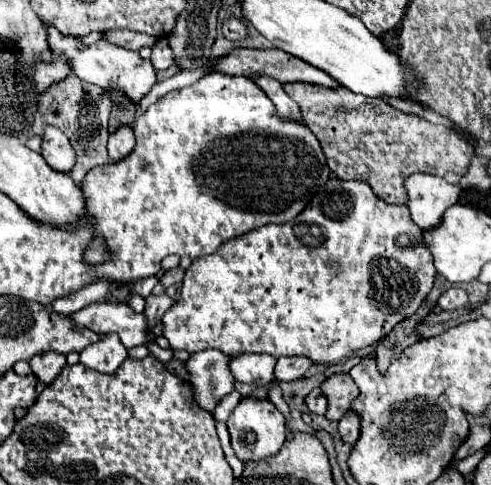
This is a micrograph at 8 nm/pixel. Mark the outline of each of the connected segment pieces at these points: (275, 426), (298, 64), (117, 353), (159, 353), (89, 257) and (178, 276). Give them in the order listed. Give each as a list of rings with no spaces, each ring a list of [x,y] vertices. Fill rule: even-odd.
[[[253,396],[241,398],[241,402],[235,406],[235,410],[231,412],[229,420],[227,420],[227,428],[231,434],[231,446],[237,452],[237,456],[241,458],[241,462],[247,460],[261,460],[267,458],[271,454],[277,454],[285,442],[285,416],[275,408],[273,402],[269,400],[257,400]],[[281,434],[283,434],[283,442],[281,442]]]
[[[239,48],[239,50],[233,50],[229,56],[217,60],[213,64],[213,70],[219,70],[219,72],[227,72],[227,74],[237,74],[237,76],[247,76],[247,78],[253,78],[253,76],[273,76],[277,78],[279,82],[311,82],[311,84],[321,84],[321,86],[327,86],[327,88],[333,88],[333,86],[339,86],[333,78],[329,78],[323,70],[315,70],[315,66],[283,52],[283,50],[245,50],[245,48]]]
[[[105,334],[99,342],[87,346],[87,350],[81,352],[81,362],[101,374],[115,374],[125,358],[127,348],[119,342],[117,334]]]
[[[155,342],[146,344],[146,347],[148,348],[150,354],[155,356],[155,358],[157,358],[159,361],[163,362],[163,364],[173,359],[173,352],[171,349],[163,349]]]
[[[93,236],[87,244],[87,250],[83,254],[83,264],[87,266],[99,266],[111,258],[111,252],[107,250],[107,242],[103,236]]]
[[[181,266],[168,270],[165,274],[160,278],[160,282],[165,287],[169,287],[173,284],[179,283],[183,280],[185,275],[185,270],[182,269]]]

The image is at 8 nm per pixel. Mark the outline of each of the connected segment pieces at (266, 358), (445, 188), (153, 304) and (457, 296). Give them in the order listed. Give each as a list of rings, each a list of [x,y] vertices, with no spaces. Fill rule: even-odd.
[[[237,354],[231,358],[231,374],[235,374],[237,382],[255,384],[263,388],[271,388],[275,358],[269,354]]]
[[[411,174],[405,180],[411,210],[411,218],[423,230],[431,230],[431,226],[439,224],[445,210],[459,200],[463,189],[459,184],[449,184],[447,180],[431,174]]]
[[[165,292],[163,294],[149,294],[147,298],[145,298],[145,316],[149,318],[149,326],[153,328],[155,326],[155,322],[159,322],[161,320],[161,316],[171,308],[171,304],[173,304],[173,298],[169,298]]]
[[[449,288],[439,296],[437,302],[443,310],[457,310],[467,304],[467,292],[463,288]]]

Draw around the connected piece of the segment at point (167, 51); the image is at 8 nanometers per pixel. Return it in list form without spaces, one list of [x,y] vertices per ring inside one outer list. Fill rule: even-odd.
[[[161,38],[157,42],[157,46],[153,46],[153,52],[151,52],[151,64],[155,70],[165,70],[173,64],[173,54],[171,54],[171,48],[167,44],[167,38]]]

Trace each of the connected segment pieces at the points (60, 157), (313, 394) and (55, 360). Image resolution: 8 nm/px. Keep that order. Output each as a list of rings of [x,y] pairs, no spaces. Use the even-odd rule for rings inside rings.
[[[47,126],[41,148],[43,148],[41,154],[43,154],[45,162],[53,170],[57,170],[57,172],[71,172],[71,168],[75,166],[75,150],[71,148],[69,138],[59,128]]]
[[[313,388],[313,390],[305,396],[305,404],[307,404],[307,408],[309,408],[313,414],[323,414],[325,408],[327,408],[327,400],[325,400],[325,396],[321,394],[319,388]]]
[[[55,352],[39,354],[39,356],[31,358],[29,366],[31,366],[33,374],[35,374],[41,382],[49,384],[49,382],[53,382],[53,380],[61,374],[61,370],[63,370],[63,366],[65,366],[65,356],[63,356],[63,354],[55,354]]]

